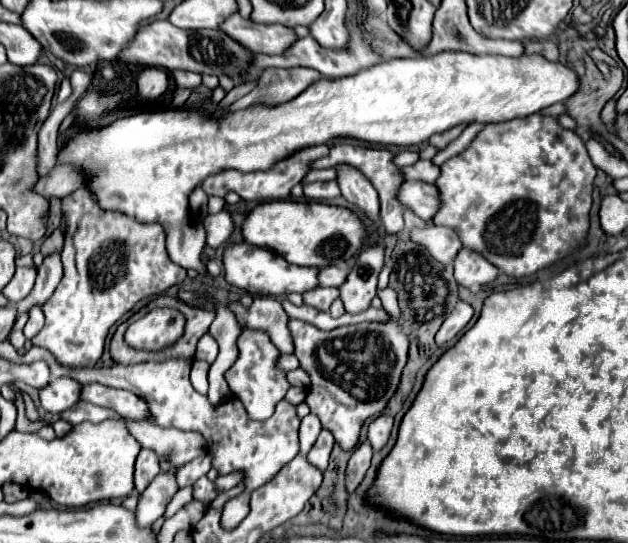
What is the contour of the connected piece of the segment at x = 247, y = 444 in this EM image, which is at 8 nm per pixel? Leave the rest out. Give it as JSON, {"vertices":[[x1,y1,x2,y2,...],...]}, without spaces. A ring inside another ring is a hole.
{"vertices":[[32,347,22,361,32,363,36,359,48,361,52,375,56,377,74,377,78,383,104,383,114,389,126,389,132,391,134,395,142,397,154,421,164,428,178,428,182,431,198,431,206,439,206,449,212,457,212,467,220,475,236,473,240,471,244,475,244,485,246,487,261,487,266,484,268,477,274,477,278,469,282,469,288,461,292,461,298,451,300,451,300,441,298,441,298,429,300,429,300,419,296,415,296,407,290,405,288,401,280,401,276,405,276,411,270,419,266,421,254,421,248,417,242,401,238,397,232,397,220,405,212,405,206,395,200,395,190,379,190,361,184,359,170,359,164,363,138,363,138,365,112,365,110,369,84,369,84,371,72,371,66,367,60,367,52,355,40,347]]}

